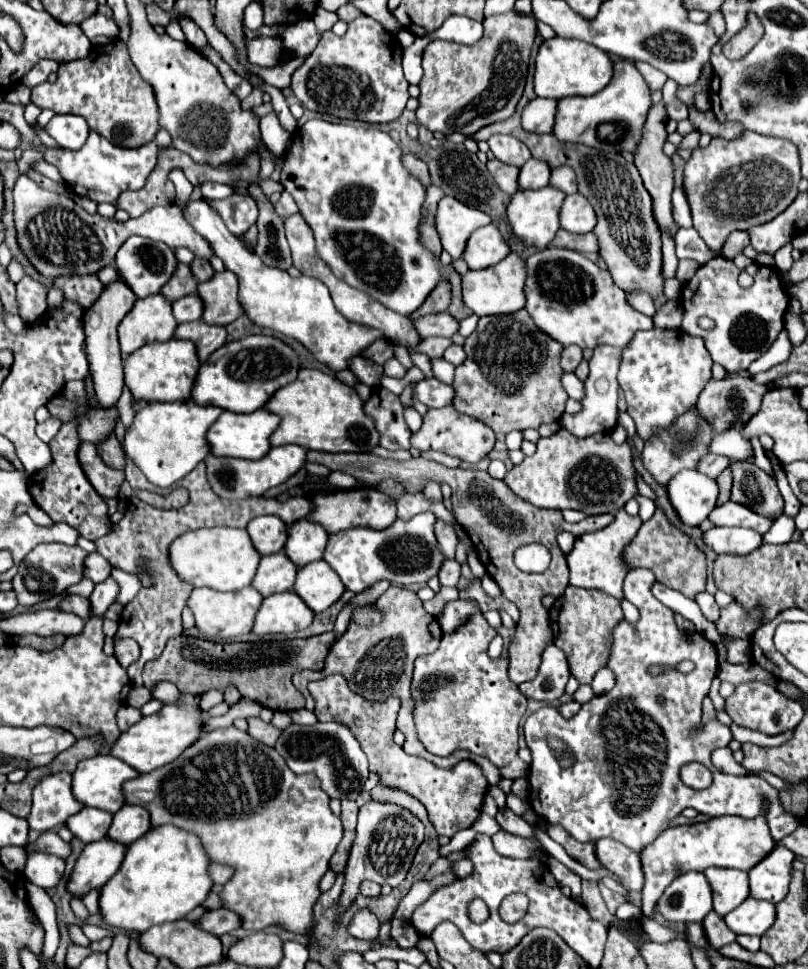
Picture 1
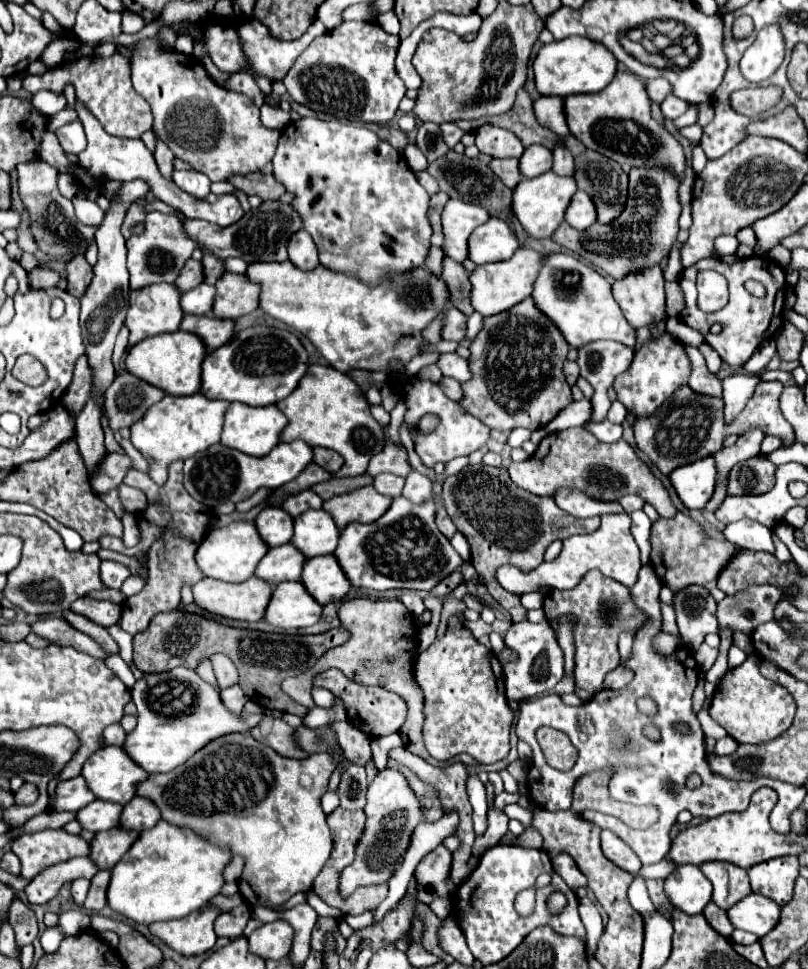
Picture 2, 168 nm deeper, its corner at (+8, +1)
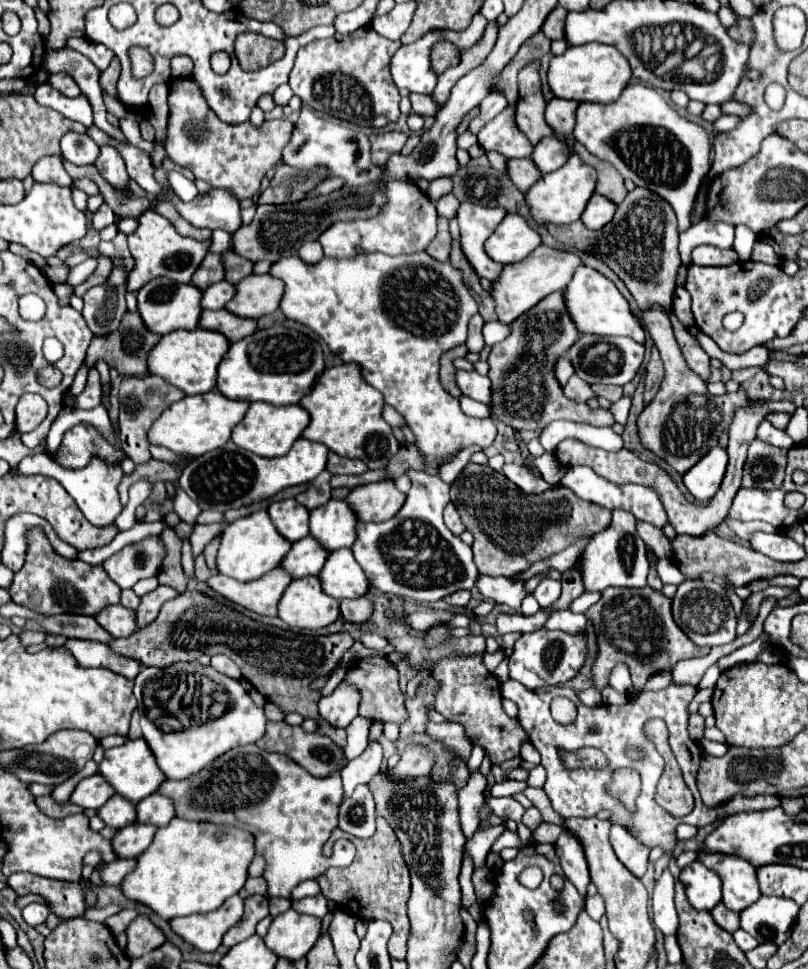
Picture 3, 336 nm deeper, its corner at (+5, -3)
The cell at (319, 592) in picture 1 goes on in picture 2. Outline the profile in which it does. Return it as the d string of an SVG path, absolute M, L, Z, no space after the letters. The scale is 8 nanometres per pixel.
M332 555L306 559L304 571L302 571L302 583L320 605L342 601L352 589L346 573L336 563L336 557Z

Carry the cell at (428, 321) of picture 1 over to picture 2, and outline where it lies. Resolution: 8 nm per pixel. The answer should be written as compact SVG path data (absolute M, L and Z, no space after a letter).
M450 307L442 329L442 337L450 341L462 341L466 337L466 321L468 317L462 311L458 311L456 307Z

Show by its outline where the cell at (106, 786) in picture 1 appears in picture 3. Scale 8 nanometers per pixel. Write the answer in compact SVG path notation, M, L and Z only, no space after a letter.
M143 739L127 741L121 747L111 747L105 751L105 759L99 763L99 775L115 789L117 795L127 797L131 803L139 803L157 791L157 787L165 781L165 775L159 773L155 757Z

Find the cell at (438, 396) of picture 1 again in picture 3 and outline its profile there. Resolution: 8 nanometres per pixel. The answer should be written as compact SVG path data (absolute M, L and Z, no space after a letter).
M407 469L411 489L399 513L381 523L357 523L357 539L351 547L355 561L369 579L369 585L391 595L415 601L439 601L459 589L471 589L479 575L471 547L453 535L443 523L443 509L449 503L449 485L437 475Z

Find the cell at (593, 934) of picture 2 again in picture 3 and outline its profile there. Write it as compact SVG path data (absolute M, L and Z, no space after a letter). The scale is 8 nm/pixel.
M599 895L587 897L587 913L589 913L589 917L595 919L595 921L599 921L601 915L605 913L605 905L603 905L603 899L601 899Z

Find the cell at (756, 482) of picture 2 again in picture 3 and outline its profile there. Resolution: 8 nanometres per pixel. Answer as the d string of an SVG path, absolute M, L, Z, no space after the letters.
M755 439L743 467L743 487L749 489L779 489L785 479L787 449L771 447Z

